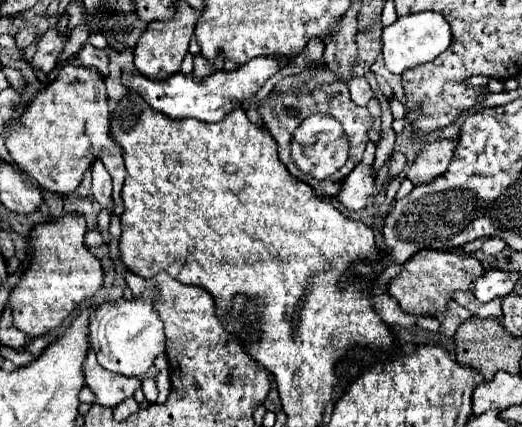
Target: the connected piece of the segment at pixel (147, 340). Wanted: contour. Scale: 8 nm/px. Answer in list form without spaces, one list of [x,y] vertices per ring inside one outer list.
[[[144,292],[144,296],[134,300],[116,300],[106,302],[98,310],[92,312],[90,318],[90,346],[98,356],[98,364],[110,372],[122,376],[138,376],[144,378],[146,370],[152,366],[154,358],[164,352],[166,336],[164,324],[152,308],[156,296],[152,292]]]

